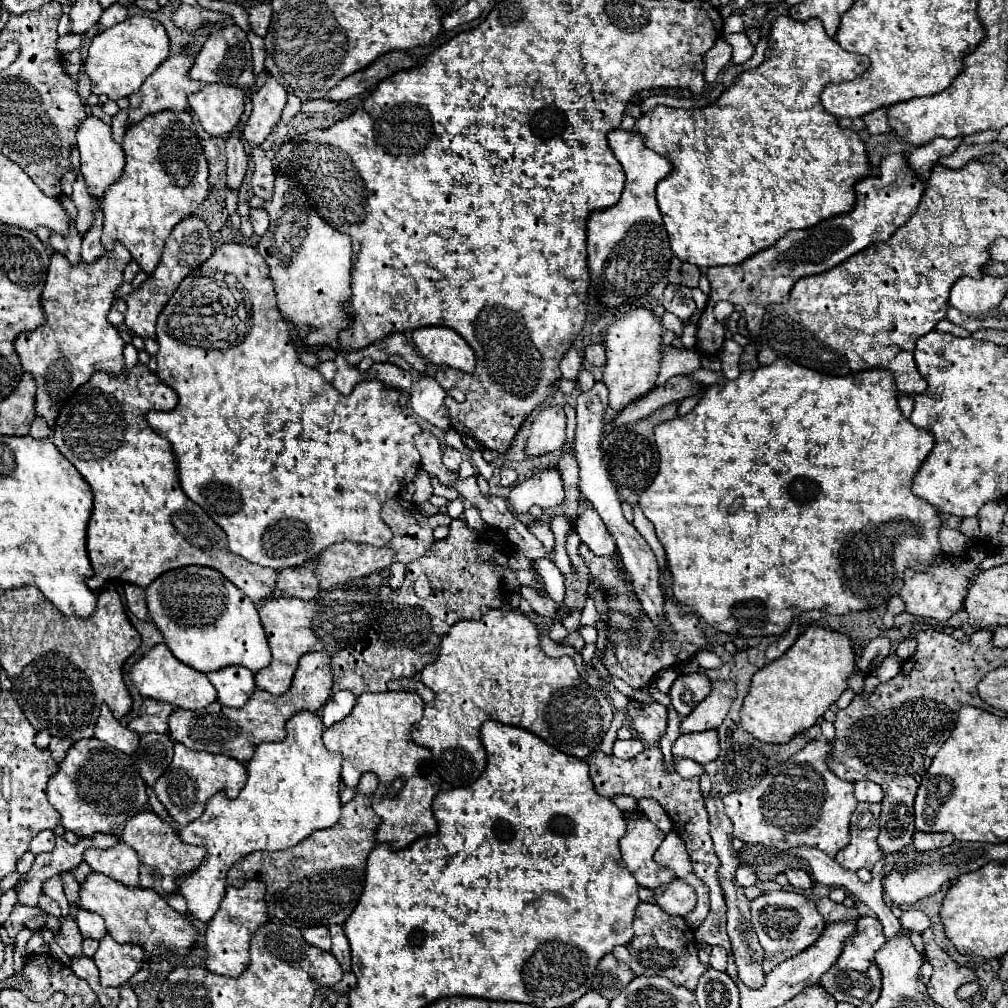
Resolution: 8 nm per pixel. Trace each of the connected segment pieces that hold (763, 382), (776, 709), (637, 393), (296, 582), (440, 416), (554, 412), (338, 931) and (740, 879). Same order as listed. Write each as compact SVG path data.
M778 359L772 365L744 371L738 379L726 379L724 383L710 385L688 415L660 423L654 429L654 439L660 453L660 469L654 481L640 493L638 505L654 523L656 535L666 549L668 569L674 581L674 597L722 633L744 637L782 635L792 623L792 617L802 611L826 609L832 615L842 615L848 611L878 607L892 595L898 595L904 569L912 567L916 571L924 571L932 563L934 555L940 553L940 515L930 503L912 495L910 489L914 473L934 447L934 437L904 419L898 409L896 383L892 373L886 369L868 369L848 377L828 377L814 369Z
M810 625L780 659L768 663L752 677L752 687L744 697L744 705L740 711L742 727L762 743L788 743L794 735L810 729L848 689L848 675L854 671L856 665L854 657L854 645L846 635Z
M634 309L622 319L614 321L606 331L606 365L602 381L610 391L610 407L614 411L624 409L634 399L650 393L656 387L660 371L660 345L662 345L662 323L660 317L648 309Z
M308 561L302 567L282 569L278 571L272 597L298 597L298 599L312 599L320 591L320 583L316 577L316 561Z
M392 357L390 363L398 365L402 369L408 369L414 377L412 397L410 397L410 407L414 409L414 413L420 415L422 419L426 419L428 423L432 423L434 427L448 431L450 429L450 417L448 417L448 407L444 405L446 391L436 383L436 379L434 377L420 377L400 357Z
M552 405L542 409L532 425L526 453L528 455L544 455L550 451L562 449L566 443L566 413L560 405Z
M330 925L330 937L332 937L332 955L342 965L344 971L350 971L350 945L344 935L344 929L340 925Z
M738 867L738 871L736 871L736 883L740 883L742 887L748 887L748 885L754 885L756 883L756 875L748 869L748 867Z

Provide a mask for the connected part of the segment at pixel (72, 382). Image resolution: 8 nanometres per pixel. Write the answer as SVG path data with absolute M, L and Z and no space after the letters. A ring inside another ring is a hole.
M116 243L112 251L106 251L94 263L72 265L66 255L54 253L46 285L40 297L46 323L34 331L20 333L14 341L24 371L32 373L36 381L36 415L44 417L52 427L64 399L68 399L90 375L104 369L118 375L124 367L124 341L116 327L108 321L108 311L114 301L114 291L122 283L122 271L132 261L130 251Z

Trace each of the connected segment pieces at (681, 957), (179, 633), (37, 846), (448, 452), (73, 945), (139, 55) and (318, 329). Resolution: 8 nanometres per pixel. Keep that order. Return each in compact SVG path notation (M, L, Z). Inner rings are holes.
M640 903L636 907L636 917L634 917L634 939L630 941L630 953L626 955L626 947L616 947L612 953L618 961L624 961L630 965L634 975L644 975L644 977L666 977L676 985L684 985L690 991L696 989L696 983L700 975L708 969L698 961L698 949L694 935L686 921L676 915L666 915L658 905L652 903Z
M190 565L166 571L146 587L146 605L172 655L202 673L230 665L258 673L270 663L270 647L256 605L216 569Z
M42 831L42 833L38 833L38 835L32 839L32 843L30 843L30 851L32 851L34 855L52 851L52 849L54 849L54 839L56 839L54 831Z
M452 447L444 449L444 453L442 453L442 463L444 463L450 471L454 471L454 473L456 473L456 471L458 471L460 461L462 461L460 451L456 451L456 449L452 449Z
M68 915L68 917L60 917L60 929L58 933L54 933L54 941L62 947L62 951L68 955L68 957L74 957L74 955L80 955L82 949L82 935L78 931L78 925L76 921Z
M146 15L128 17L126 23L118 23L98 33L86 57L86 73L92 79L92 93L108 95L114 101L132 95L134 91L138 91L144 79L152 75L156 67L168 57L168 49L170 43L164 25Z
M276 173L274 197L270 201L260 201L253 196L248 201L250 208L264 207L270 215L270 227L258 243L260 255L270 267L270 277L274 279L274 291L278 297L278 309L284 321L290 323L292 331L308 329L304 343L308 347L326 345L338 347L338 331L345 328L351 317L345 304L351 298L350 269L352 269L352 243L344 233L334 231L324 219L318 217L310 201L306 199L302 187Z

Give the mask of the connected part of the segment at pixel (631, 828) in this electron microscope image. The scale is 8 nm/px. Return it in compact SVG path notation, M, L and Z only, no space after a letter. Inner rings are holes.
M626 813L626 835L620 839L622 861L634 875L634 879L646 889L658 889L674 881L674 873L666 867L660 867L654 861L654 851L664 839L664 831L660 831L648 817L642 813Z

